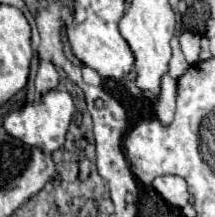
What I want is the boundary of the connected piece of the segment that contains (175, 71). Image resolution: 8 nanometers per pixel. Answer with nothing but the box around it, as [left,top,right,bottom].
[169,37,189,79]

